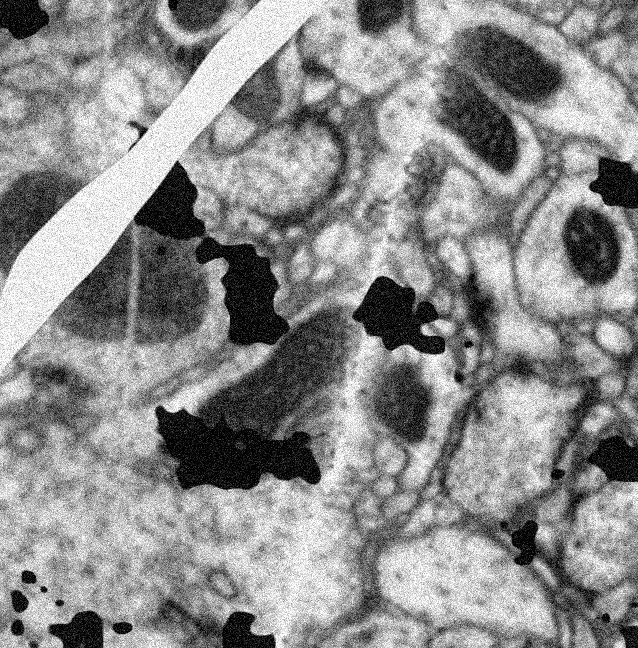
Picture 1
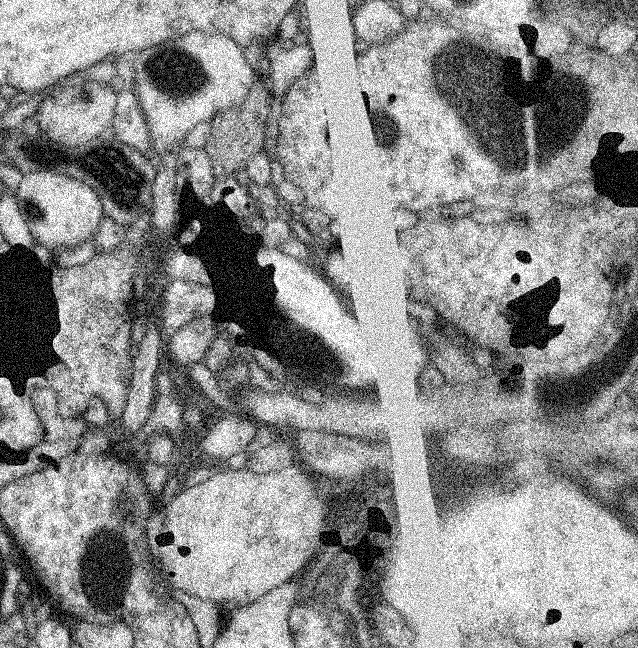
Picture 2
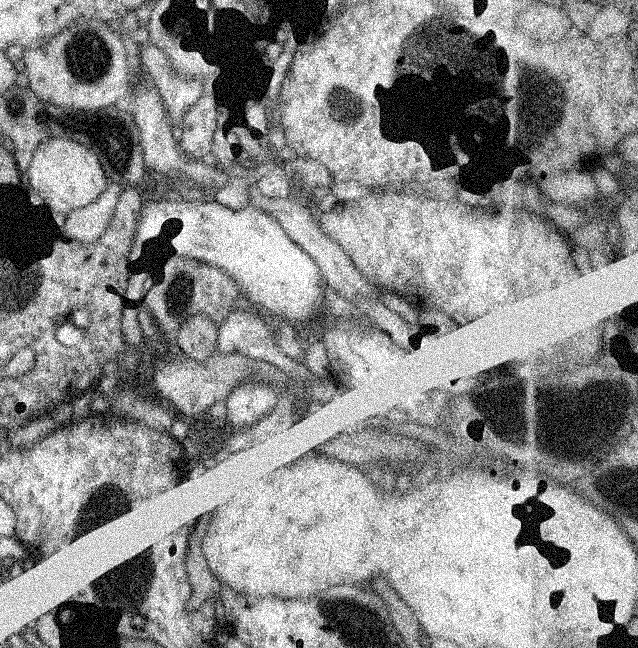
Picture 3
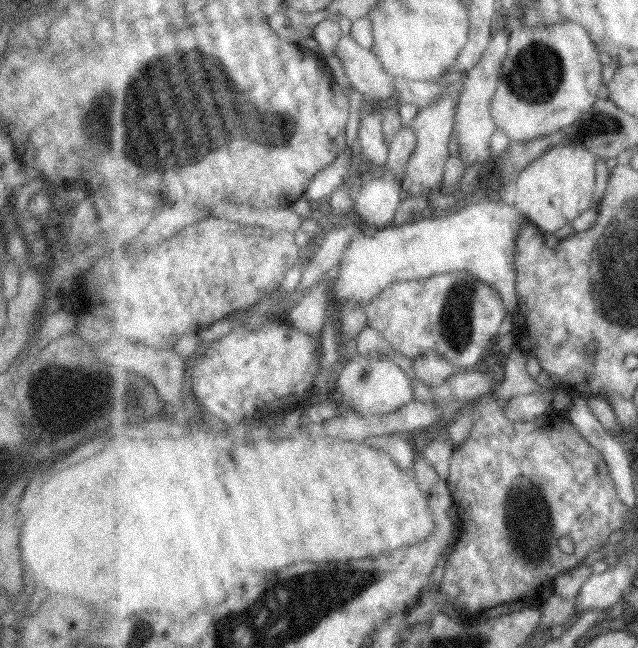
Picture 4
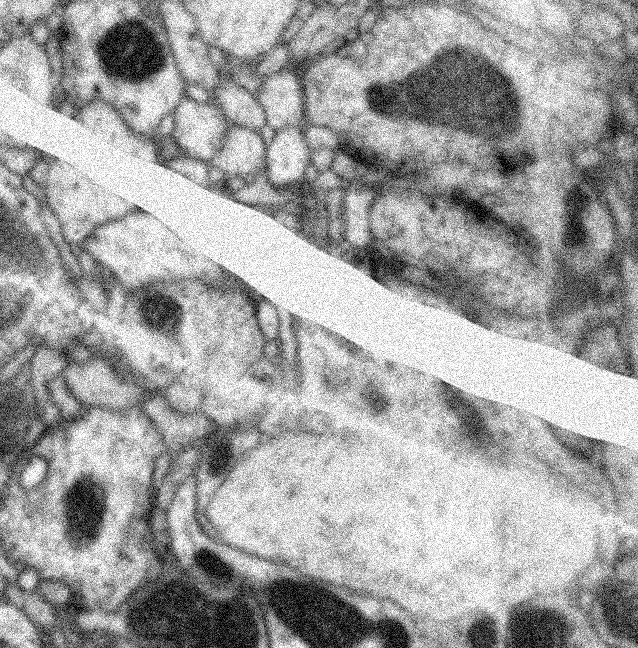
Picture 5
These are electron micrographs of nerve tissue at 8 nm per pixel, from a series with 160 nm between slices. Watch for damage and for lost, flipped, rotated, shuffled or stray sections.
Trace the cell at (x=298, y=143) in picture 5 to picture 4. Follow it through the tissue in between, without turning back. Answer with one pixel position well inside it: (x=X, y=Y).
(x=378, y=205)

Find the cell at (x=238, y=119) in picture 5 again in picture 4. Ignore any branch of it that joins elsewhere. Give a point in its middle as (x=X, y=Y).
(x=401, y=148)

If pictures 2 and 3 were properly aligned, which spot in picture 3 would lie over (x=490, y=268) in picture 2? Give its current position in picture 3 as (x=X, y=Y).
(x=453, y=248)

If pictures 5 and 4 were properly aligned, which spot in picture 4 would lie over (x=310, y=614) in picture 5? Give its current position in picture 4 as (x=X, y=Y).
(x=310, y=603)

